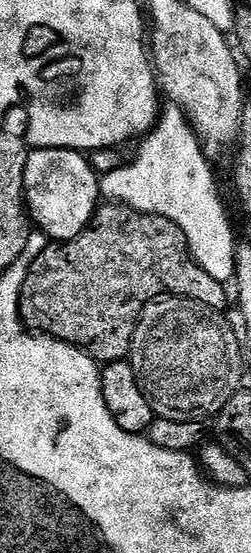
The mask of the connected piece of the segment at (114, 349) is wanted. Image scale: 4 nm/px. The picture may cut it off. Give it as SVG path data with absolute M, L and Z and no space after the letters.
M106 203L94 214L90 227L76 239L47 244L42 254L30 262L26 282L22 284L20 312L27 329L64 341L67 346L79 341L79 349L95 362L109 363L123 360L124 351L131 347L126 343L126 320L132 303L148 296L167 297L195 301L222 311L226 305L226 289L223 282L212 279L208 271L194 262L176 223L154 213L138 213L126 205Z

